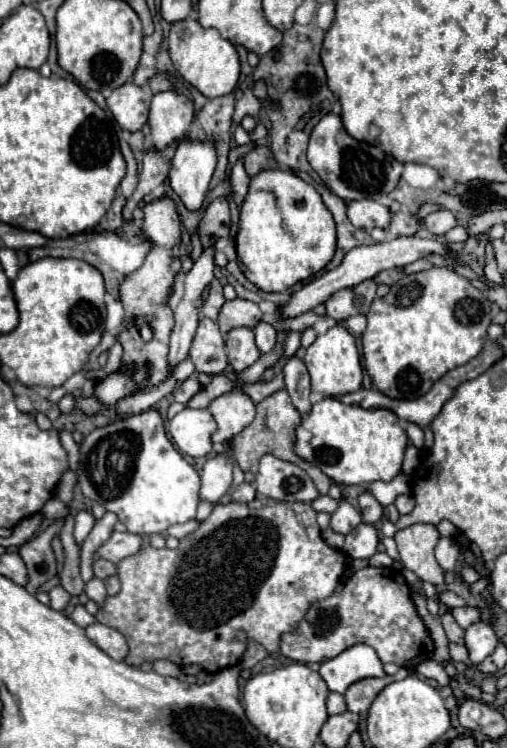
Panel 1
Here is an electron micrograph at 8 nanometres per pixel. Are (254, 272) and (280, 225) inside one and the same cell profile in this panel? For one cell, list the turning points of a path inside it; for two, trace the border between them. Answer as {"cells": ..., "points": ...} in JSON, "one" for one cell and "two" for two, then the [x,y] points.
{"cells":"one","points":[[273,251]]}

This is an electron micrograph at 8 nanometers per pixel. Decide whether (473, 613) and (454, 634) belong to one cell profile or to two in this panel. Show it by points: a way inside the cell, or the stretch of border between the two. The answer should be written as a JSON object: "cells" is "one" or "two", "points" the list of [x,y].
{"cells":"two","points":[[450,611],[453,615],[453,618],[457,621],[457,624],[464,631]]}

